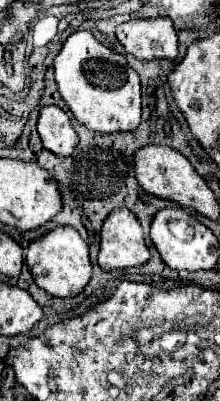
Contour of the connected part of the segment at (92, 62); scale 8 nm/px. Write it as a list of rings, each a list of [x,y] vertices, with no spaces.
[[[90,31],[72,33],[54,57],[54,79],[58,91],[78,123],[92,131],[132,131],[140,125],[142,97],[140,79],[126,57],[102,45]]]

